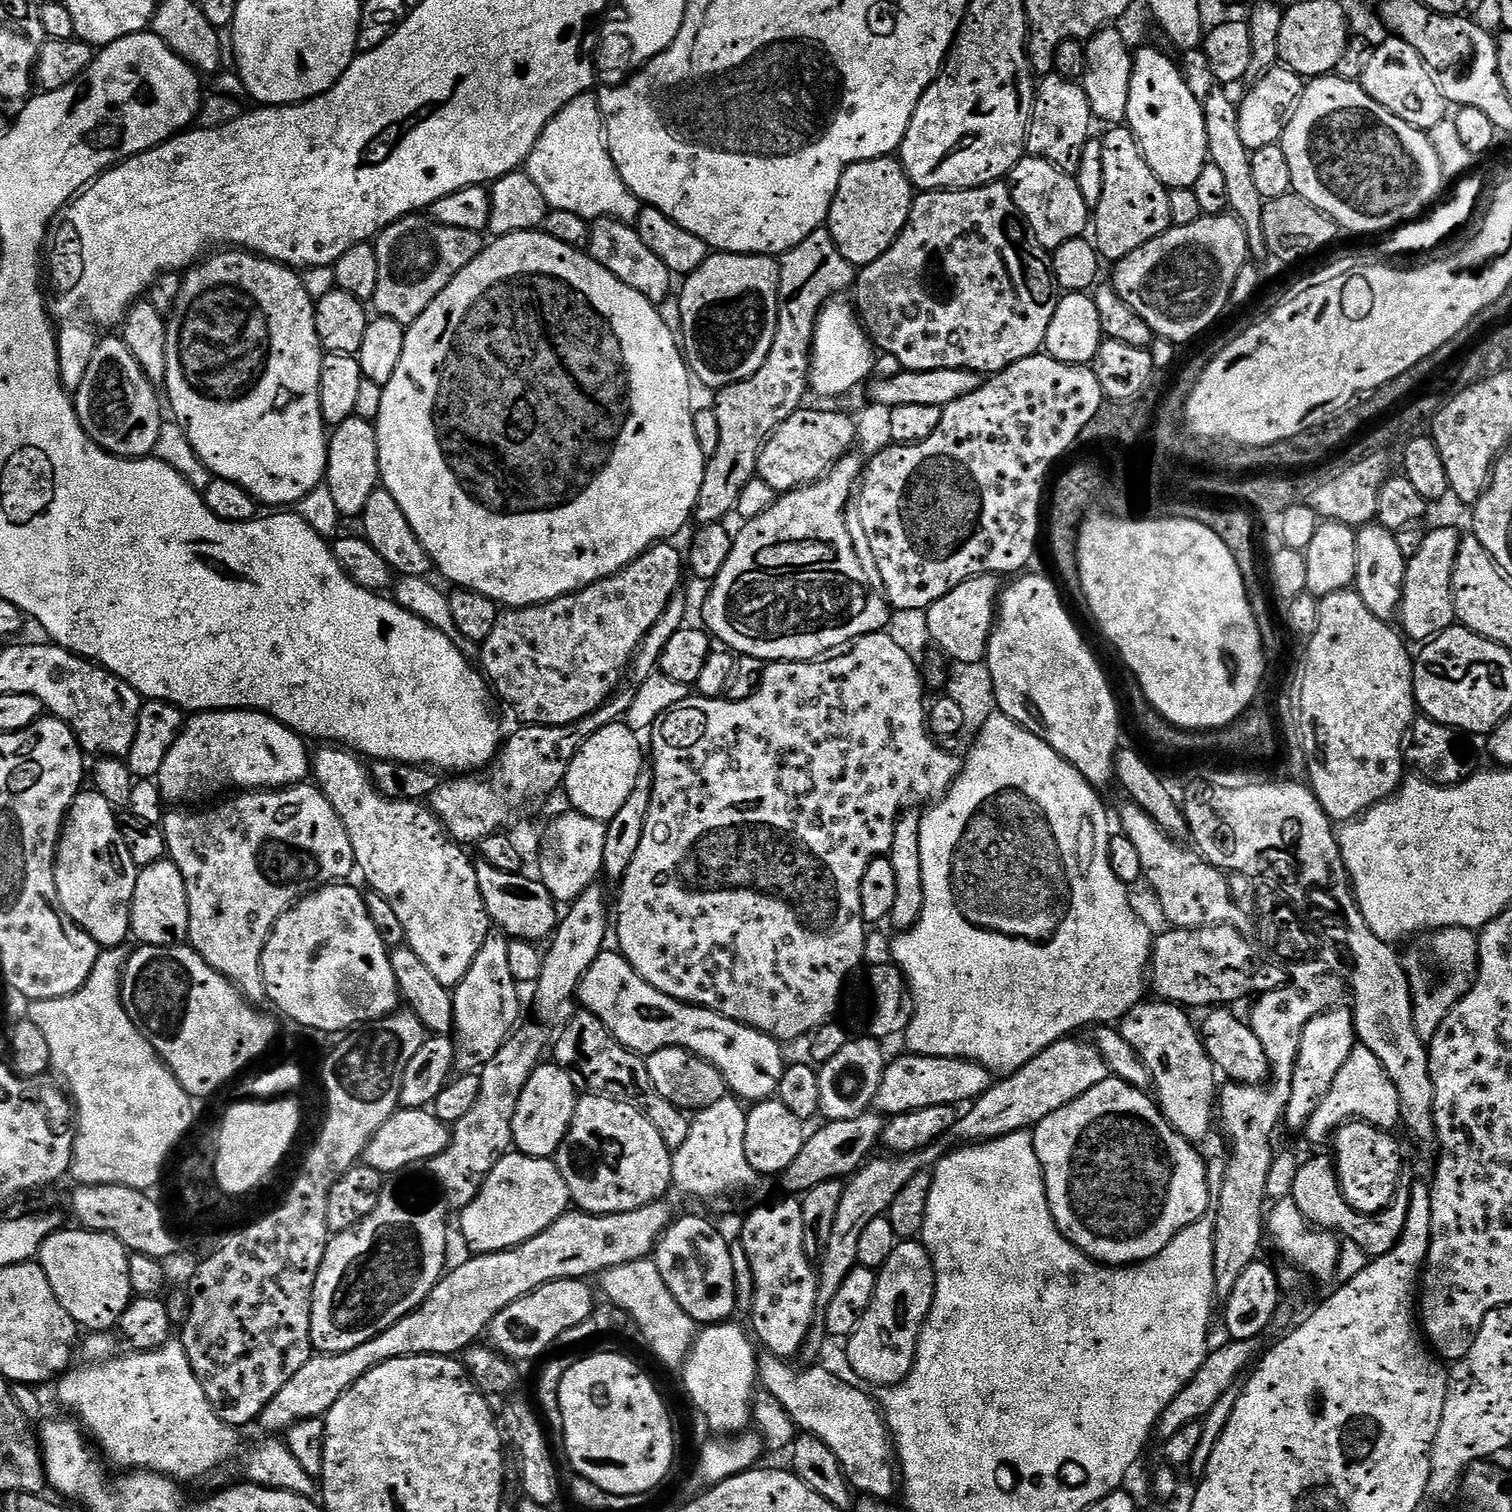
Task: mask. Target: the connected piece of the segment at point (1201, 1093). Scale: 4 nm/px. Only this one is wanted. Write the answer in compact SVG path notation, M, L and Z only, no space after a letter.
M1152 998L1149 1004L1135 1004L1124 1015L1123 1020L1119 1021L1118 1031L1122 1038L1126 1038L1126 1042L1130 1042L1130 1046L1134 1046L1146 1070L1150 1070L1154 1099L1160 1105L1162 1115L1171 1122L1173 1130L1193 1142L1204 1139L1207 1141L1208 1131L1212 1128L1212 1116L1214 1120L1214 1109L1218 1104L1218 1069L1204 1048L1204 1041L1197 1025L1192 1025L1192 1020L1187 1015L1191 1016L1179 1004L1169 1004L1159 998Z

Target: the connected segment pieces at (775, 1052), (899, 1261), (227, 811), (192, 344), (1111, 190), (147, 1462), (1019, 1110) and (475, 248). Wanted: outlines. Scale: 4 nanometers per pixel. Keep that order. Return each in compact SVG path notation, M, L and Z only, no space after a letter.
M605 950L598 958L594 958L594 966L590 966L590 970L586 970L586 974L580 980L578 1000L584 1003L581 1004L583 1011L589 1012L591 1016L597 1016L606 1026L606 1030L610 1030L610 1034L614 1034L614 1038L632 1052L639 1052L647 1058L663 1048L684 1048L714 1065L722 1074L727 1091L733 1097L744 1102L759 1102L777 1095L780 1079L786 1067L784 1052L780 1049L783 1048L781 1041L767 1036L765 1032L760 1032L756 1028L726 1018L714 1010L699 1008L697 1004L684 1004L662 994L662 990L654 990L654 986L643 980L619 951Z
M919 1239L899 1241L894 1254L890 1254L876 1272L874 1298L866 1314L862 1314L856 1331L846 1340L848 1364L857 1381L865 1380L860 1381L865 1385L891 1386L908 1377L914 1366L916 1343L932 1309L935 1293L936 1271L927 1248Z
M301 782L286 788L275 790L244 790L233 800L228 800L225 804L220 804L217 808L208 808L205 812L192 812L196 810L168 810L164 813L162 827L164 837L168 843L168 856L178 866L182 878L186 882L186 902L188 903L188 938L187 943L200 955L218 970L231 984L235 984L244 994L245 1000L249 1002L260 1002L264 1000L264 979L262 978L262 954L278 918L282 914L289 912L299 900L309 896L311 892L317 892L319 888L324 888L327 884L338 884L349 879L348 875L356 868L354 850L350 846L350 834L346 834L346 826L342 818L330 806L330 802L324 797L324 793L319 787L308 782Z
M220 250L217 256L208 261L197 263L183 273L180 282L178 302L174 302L174 310L167 317L166 323L166 378L163 391L168 391L166 404L172 407L175 423L182 424L184 431L190 438L190 446L198 454L202 463L212 471L213 477L226 482L234 482L242 486L256 499L257 505L280 504L276 506L296 506L310 490L325 483L328 470L328 437L329 429L322 418L320 405L320 379L322 378L322 358L326 354L320 346L320 339L316 333L314 314L316 306L306 294L306 286L302 286L300 272L293 270L286 264L279 264L267 260L264 256L257 256L254 252L243 250Z
M1112 126L1105 132L1108 133L1100 140L1102 146L1102 202L1098 202L1094 210L1094 232L1096 228L1094 243L1097 252L1105 261L1115 262L1126 258L1126 254L1134 254L1138 246L1146 246L1146 242L1168 231L1172 219L1168 201L1169 189L1165 188L1162 181L1157 178L1154 170L1150 170L1132 129L1127 126Z
M173 1338L149 1352L128 1350L125 1353L125 1356L113 1355L110 1360L85 1363L85 1368L73 1367L59 1377L55 1385L57 1402L69 1408L83 1431L93 1441L97 1440L95 1443L103 1459L113 1469L120 1468L116 1470L147 1470L177 1482L196 1480L214 1471L216 1464L226 1463L236 1452L237 1429L216 1419L216 1412L190 1366L183 1343Z
M1065 1038L1046 1046L1046 1050L1030 1058L1026 1066L993 1083L977 1100L971 1101L969 1112L957 1119L947 1134L947 1143L952 1143L952 1146L982 1144L985 1140L997 1140L1012 1132L1035 1129L1042 1118L1054 1114L1054 1110L1062 1110L1062 1106L1086 1094L1086 1090L1109 1079L1108 1064L1095 1043L1088 1041L1087 1044L1076 1039L1080 1038Z
M413 214L396 220L375 237L378 258L378 287L371 307L376 316L385 316L405 326L412 324L450 286L450 282L486 246L479 232L458 230L454 226L435 224L431 218Z

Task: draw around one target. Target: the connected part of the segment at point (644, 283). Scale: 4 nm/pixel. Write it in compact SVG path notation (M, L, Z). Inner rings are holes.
M607 218L591 221L586 251L592 259L606 266L606 270L610 270L614 278L626 282L630 290L638 290L638 294L642 294L642 298L646 298L652 304L660 305L664 299L673 295L674 274L668 269L666 262L658 258L658 254L654 254L646 247L646 242L642 242L633 225Z

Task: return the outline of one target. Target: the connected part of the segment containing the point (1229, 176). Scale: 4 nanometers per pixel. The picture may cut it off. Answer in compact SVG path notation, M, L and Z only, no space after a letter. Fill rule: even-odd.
M1216 86L1216 89L1207 97L1203 97L1204 121L1206 122L1206 142L1208 143L1208 158L1214 165L1218 166L1228 187L1230 202L1228 203L1231 215L1240 221L1244 233L1248 239L1248 254L1253 261L1264 262L1269 259L1270 253L1266 246L1266 238L1262 230L1262 210L1264 199L1258 194L1258 186L1254 182L1254 174L1250 171L1252 153L1242 142L1238 131L1238 114L1240 113L1237 101L1231 100L1224 92L1225 89Z

